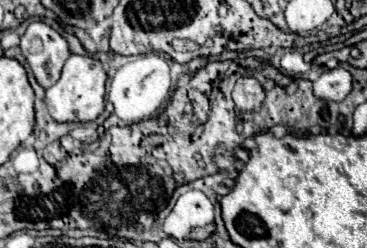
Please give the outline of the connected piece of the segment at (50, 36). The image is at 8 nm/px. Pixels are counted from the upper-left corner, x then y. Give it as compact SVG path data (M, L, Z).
M34 20L26 28L20 50L36 78L36 82L46 90L58 82L64 62L70 56L68 42L48 24Z

